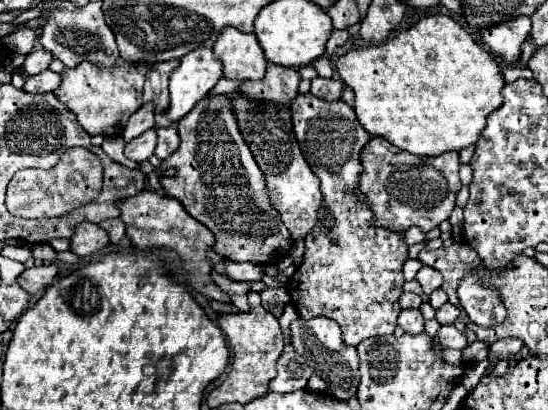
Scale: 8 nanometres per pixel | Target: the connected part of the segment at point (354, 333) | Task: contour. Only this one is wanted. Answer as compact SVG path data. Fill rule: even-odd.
M311 93L297 95L291 101L291 113L293 113L293 129L297 135L297 141L301 145L301 151L305 155L305 161L309 163L311 171L319 177L321 181L321 193L323 193L323 203L319 209L319 219L317 225L307 233L305 237L305 257L301 267L293 273L289 279L287 291L291 295L291 303L295 305L299 317L303 319L313 319L313 317L327 317L337 321L343 333L343 341L347 345L357 347L363 339L369 337L379 337L379 335L391 335L397 327L397 317L401 313L399 307L399 297L403 293L403 263L407 261L407 243L403 241L405 233L389 231L383 227L373 227L371 225L371 209L367 205L359 205L347 189L359 181L359 173L363 171L363 165L359 165L359 153L363 151L363 145L371 139L367 131L357 121L357 115L351 105L345 101L333 101L327 103ZM325 217L333 217L333 227L325 227Z

